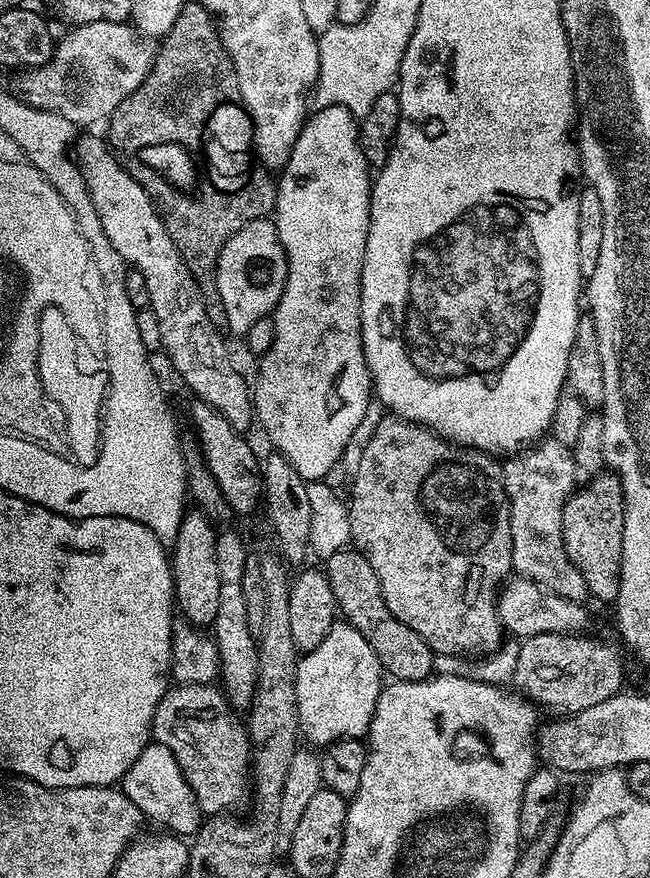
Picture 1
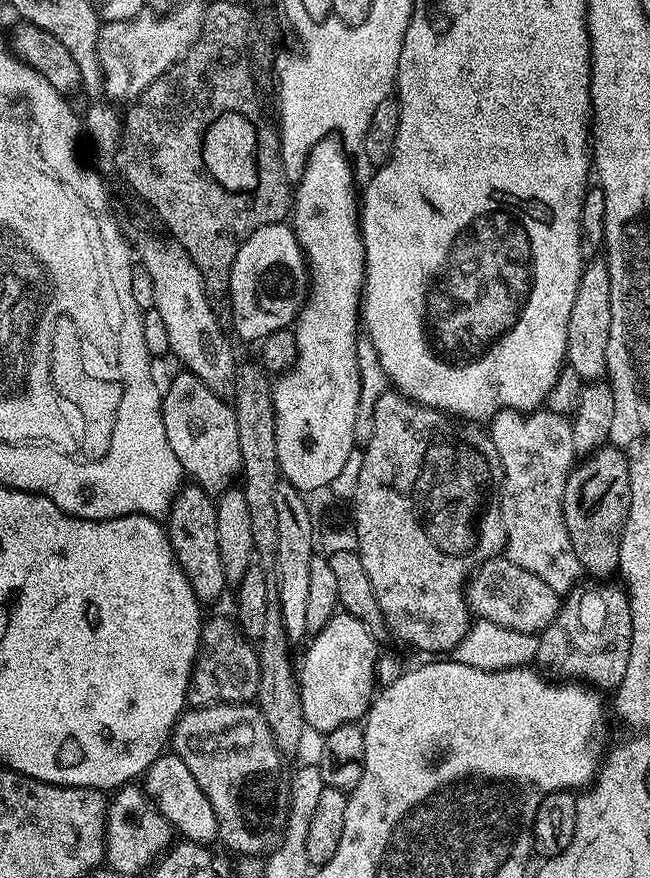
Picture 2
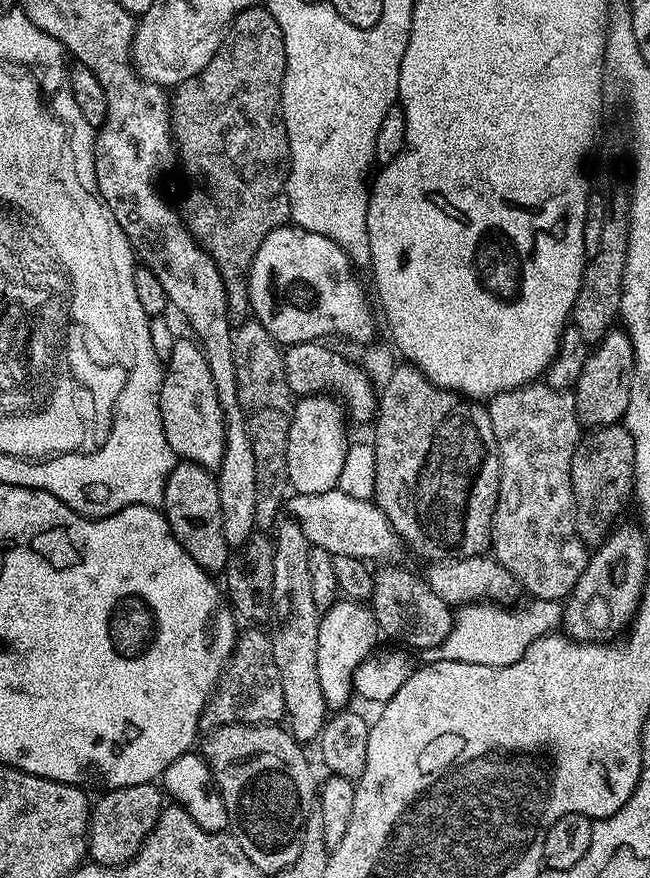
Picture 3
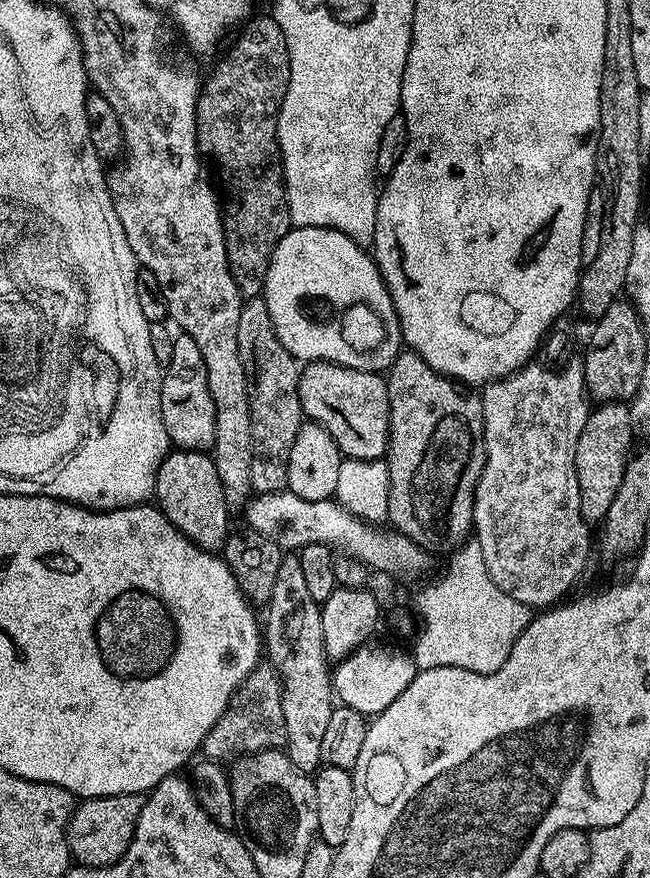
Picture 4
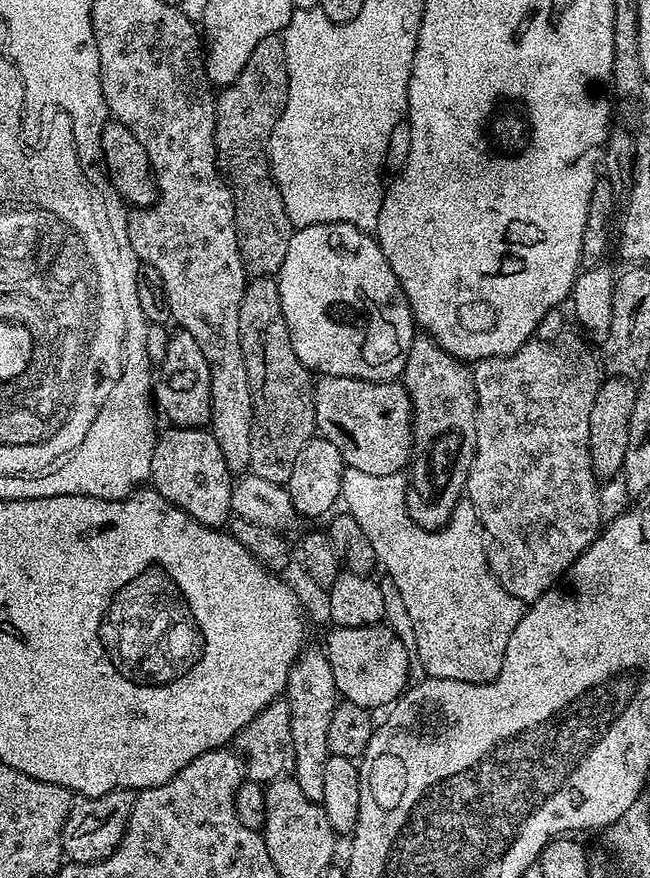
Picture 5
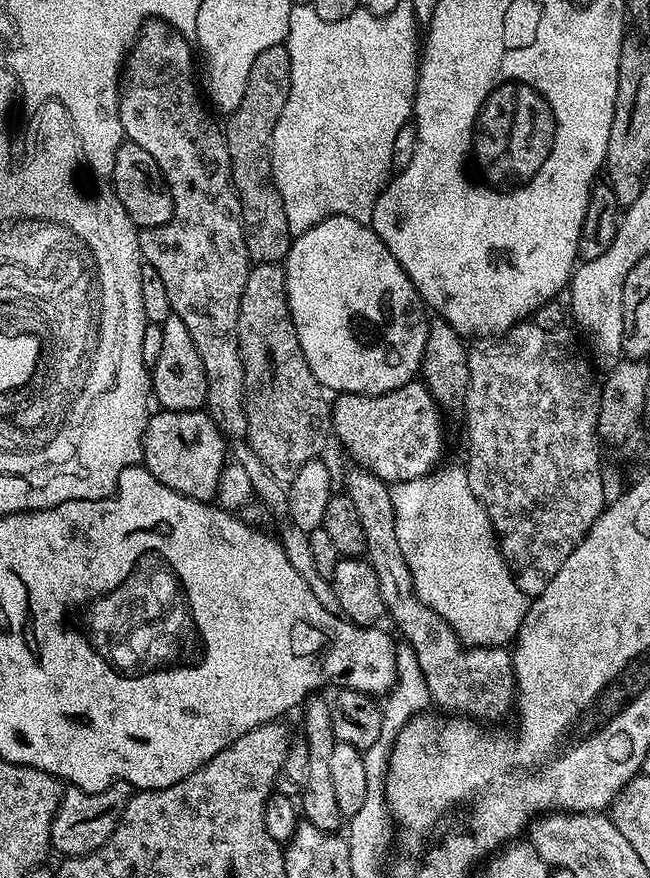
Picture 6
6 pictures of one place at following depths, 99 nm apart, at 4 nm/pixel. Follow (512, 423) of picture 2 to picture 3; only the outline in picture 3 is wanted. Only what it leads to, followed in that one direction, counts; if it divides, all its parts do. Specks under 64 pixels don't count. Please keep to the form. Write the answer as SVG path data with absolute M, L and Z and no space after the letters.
M533 382L522 388L499 392L486 407L494 426L500 455L500 485L492 515L491 555L506 566L529 597L563 601L588 567L589 549L576 533L576 503L572 493L572 459L582 439L582 425L576 419L576 398L571 391Z

